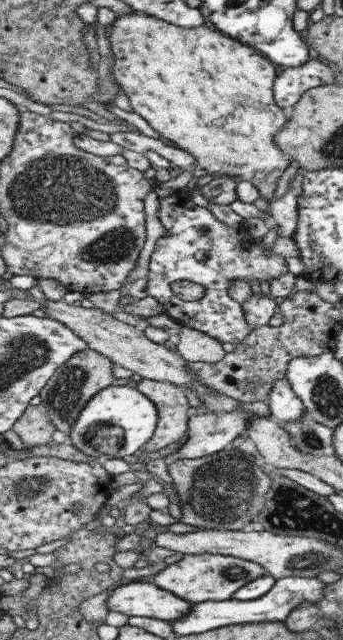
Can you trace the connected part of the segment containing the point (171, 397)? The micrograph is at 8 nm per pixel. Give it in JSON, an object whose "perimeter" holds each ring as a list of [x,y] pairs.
{"perimeter":[[[142,378],[137,387],[159,407],[159,422],[154,437],[143,452],[160,451],[180,441],[189,430],[192,408],[184,391],[172,382]]]}

